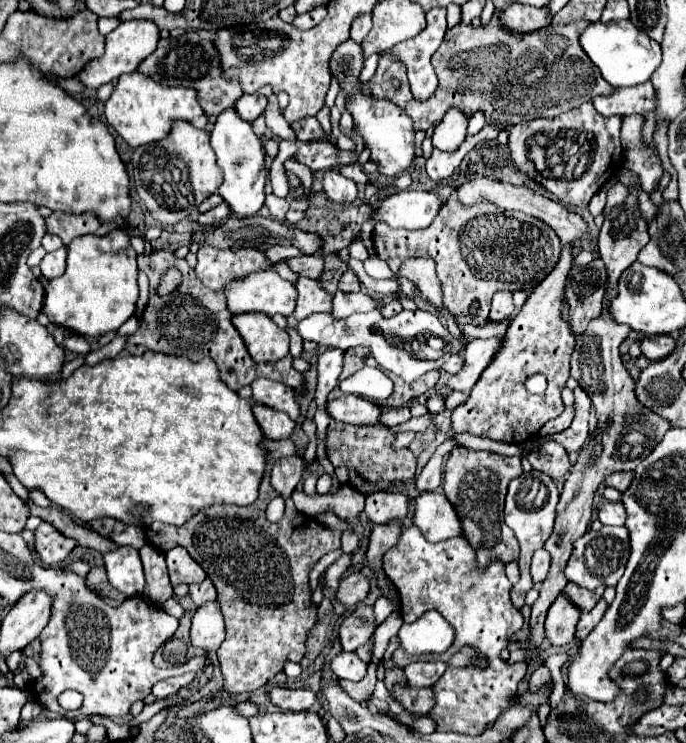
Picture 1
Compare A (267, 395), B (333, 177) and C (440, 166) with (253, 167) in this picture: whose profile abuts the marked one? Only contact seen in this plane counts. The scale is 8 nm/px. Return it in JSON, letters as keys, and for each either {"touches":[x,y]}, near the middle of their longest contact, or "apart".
{"A":"apart","B":"apart","C":"apart"}

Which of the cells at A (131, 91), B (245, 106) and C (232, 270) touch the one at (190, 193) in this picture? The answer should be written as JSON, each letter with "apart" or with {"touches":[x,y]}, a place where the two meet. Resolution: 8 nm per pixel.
{"A":{"touches":[169,130]},"B":"apart","C":"apart"}

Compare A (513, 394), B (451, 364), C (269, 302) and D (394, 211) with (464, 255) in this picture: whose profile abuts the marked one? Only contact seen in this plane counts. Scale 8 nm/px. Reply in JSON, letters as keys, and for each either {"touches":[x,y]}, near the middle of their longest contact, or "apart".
{"A":{"touches":[549,272]},"B":"apart","C":"apart","D":{"touches":[399,228]}}

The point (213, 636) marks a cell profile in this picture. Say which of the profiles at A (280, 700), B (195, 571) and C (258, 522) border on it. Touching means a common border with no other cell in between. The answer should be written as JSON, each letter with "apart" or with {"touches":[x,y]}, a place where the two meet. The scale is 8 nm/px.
{"A":"apart","B":"apart","C":{"touches":[223,623]}}

